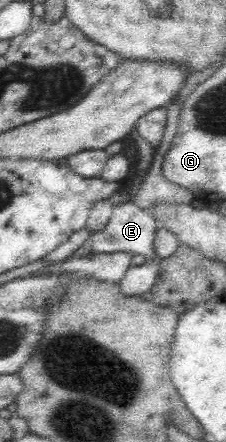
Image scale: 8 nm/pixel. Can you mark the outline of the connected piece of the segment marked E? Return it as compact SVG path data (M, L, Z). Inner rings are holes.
M134 202L119 204L112 209L111 217L107 225L93 233L78 249L75 249L66 261L77 259L91 253L115 253L129 252L137 255L145 255L147 259L155 258L155 261L161 262L161 257L156 257L152 248L154 233L157 231L157 222L151 212L142 211Z

